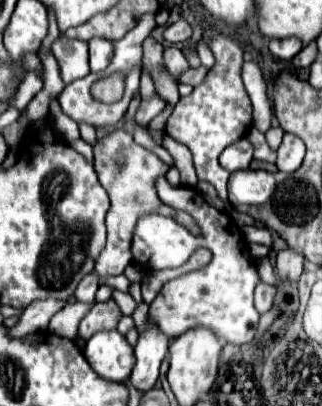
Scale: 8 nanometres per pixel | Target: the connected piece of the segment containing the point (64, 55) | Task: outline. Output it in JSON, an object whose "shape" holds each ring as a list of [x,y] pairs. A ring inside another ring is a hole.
{"shape":[[[59,33],[59,37],[53,41],[51,51],[59,63],[61,69],[61,79],[65,85],[73,83],[75,79],[81,79],[85,75],[89,75],[89,52],[88,43],[63,37],[63,33]]]}

